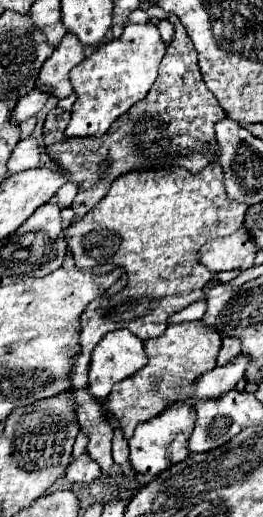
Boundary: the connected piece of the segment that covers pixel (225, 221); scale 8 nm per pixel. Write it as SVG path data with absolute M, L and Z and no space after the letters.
M210 163L198 175L190 175L184 169L172 169L168 173L134 171L118 177L94 209L64 229L64 239L76 267L86 269L112 263L126 271L126 287L132 287L124 287L112 299L96 301L86 307L80 317L82 349L74 355L70 375L70 383L76 387L60 393L76 403L78 425L88 433L88 455L104 473L114 465L114 429L104 417L104 407L92 397L86 385L92 349L108 331L124 327L136 333L142 341L154 339L164 333L172 313L202 299L202 289L212 279L212 271L198 261L198 251L212 237L234 233L244 223L246 209L246 205L238 205L226 197L222 167L218 163Z

